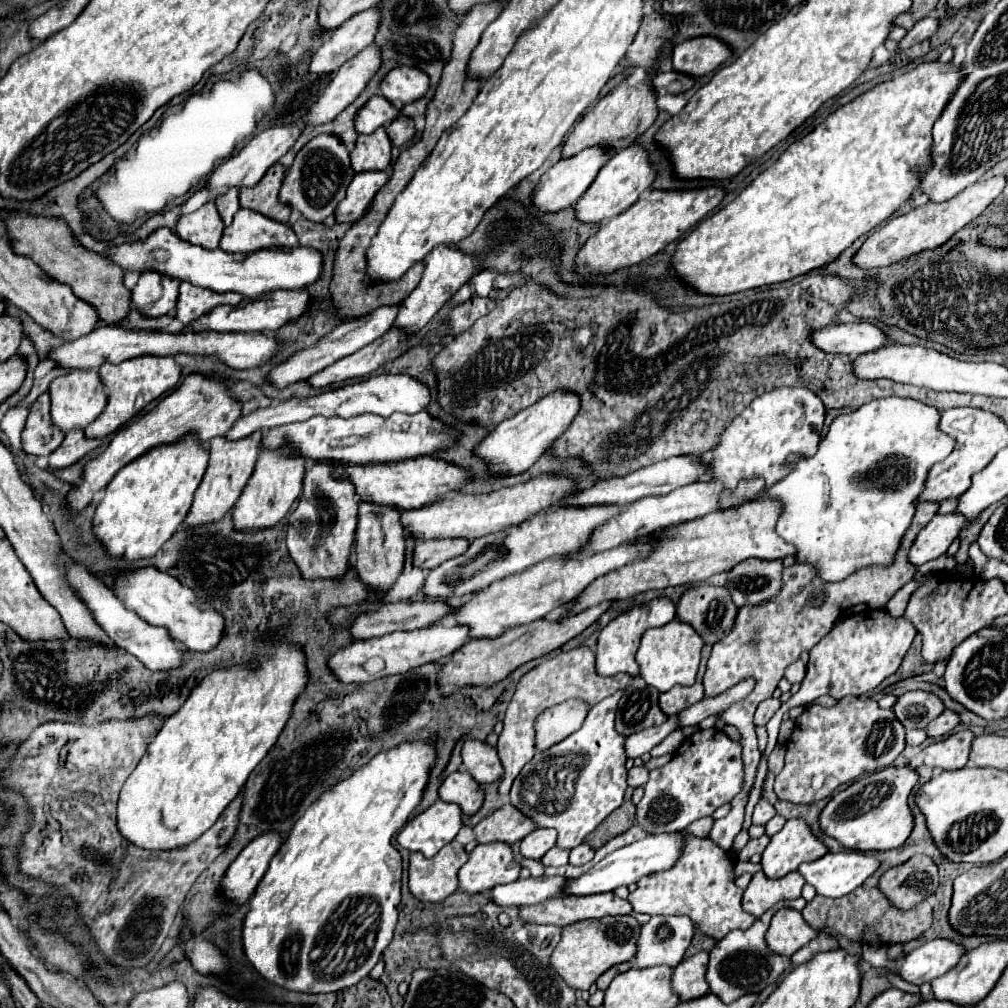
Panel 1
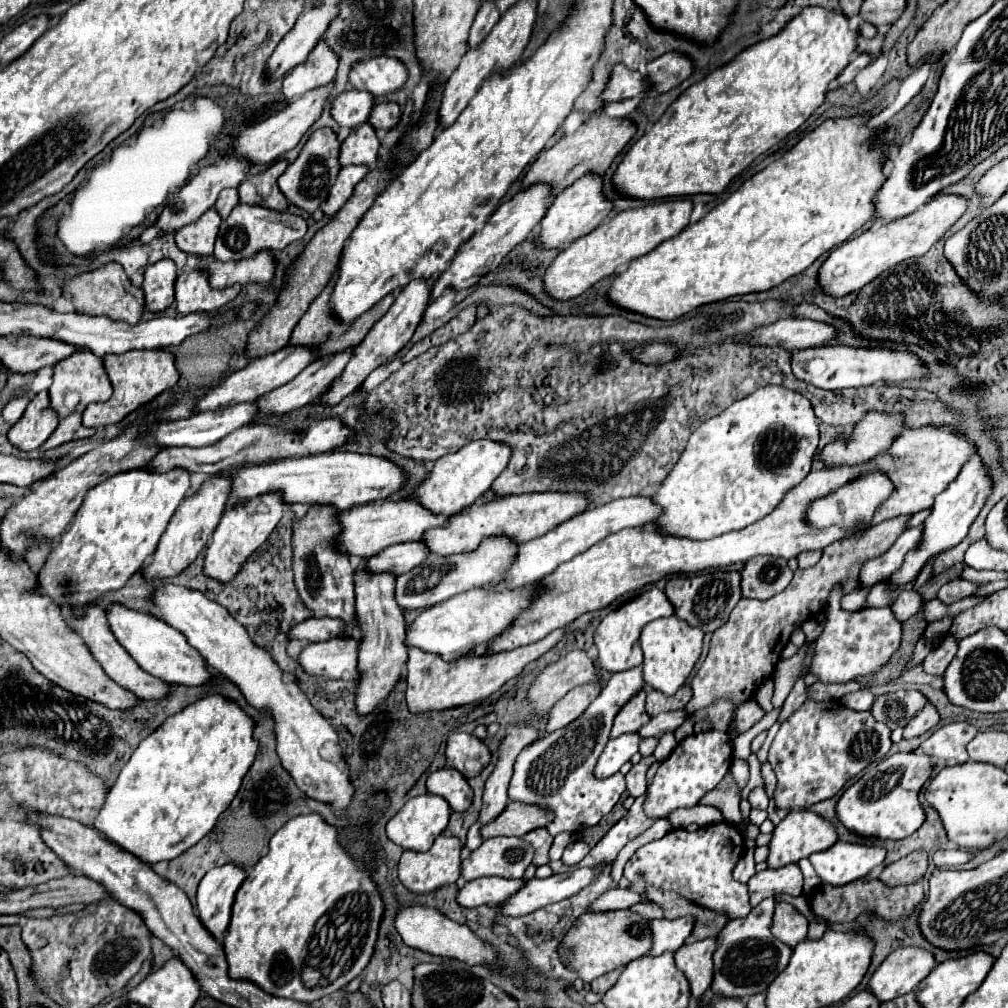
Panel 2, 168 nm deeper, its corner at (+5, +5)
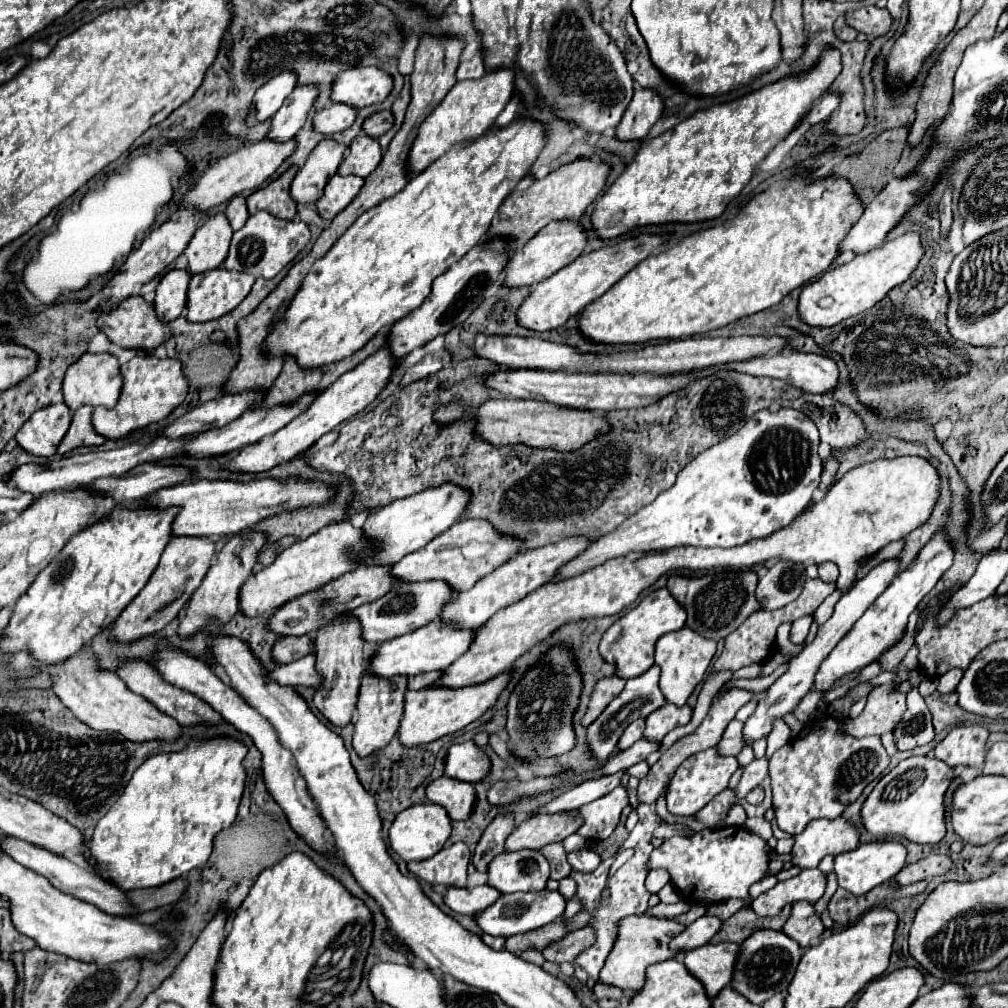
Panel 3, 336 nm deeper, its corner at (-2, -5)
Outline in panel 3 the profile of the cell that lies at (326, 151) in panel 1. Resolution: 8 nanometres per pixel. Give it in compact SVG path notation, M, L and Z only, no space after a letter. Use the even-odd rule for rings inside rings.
M321 140L313 152L309 154L305 166L297 172L295 180L291 182L291 198L297 204L311 204L323 196L323 190L337 174L337 168L343 160L341 144L335 140Z

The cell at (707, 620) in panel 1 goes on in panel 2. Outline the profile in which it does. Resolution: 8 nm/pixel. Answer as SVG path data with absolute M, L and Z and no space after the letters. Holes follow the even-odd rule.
M714 570L708 574L692 574L692 576L676 576L670 578L664 588L668 600L674 606L674 614L682 620L686 620L690 626L696 626L700 630L714 632L718 626L722 626L734 606L740 602L740 572L736 570Z

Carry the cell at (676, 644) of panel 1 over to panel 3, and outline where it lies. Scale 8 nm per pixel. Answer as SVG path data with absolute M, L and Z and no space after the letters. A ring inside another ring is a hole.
M681 628L677 632L669 632L661 636L655 644L655 664L661 668L661 678L659 678L659 688L665 696L667 702L683 706L695 686L705 678L705 672L715 656L715 642L701 638L697 632L691 628Z

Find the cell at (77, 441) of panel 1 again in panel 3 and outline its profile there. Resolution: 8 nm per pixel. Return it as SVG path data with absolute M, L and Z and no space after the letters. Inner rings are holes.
M83 406L81 410L77 410L73 414L73 422L65 434L65 438L61 440L59 448L57 448L57 454L67 454L75 448L81 448L83 446L101 446L101 442L105 444L105 438L99 436L93 426L91 426L91 412L93 408L89 406Z

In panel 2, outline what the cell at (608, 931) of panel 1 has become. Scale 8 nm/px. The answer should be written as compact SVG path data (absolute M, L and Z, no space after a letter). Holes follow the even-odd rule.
M612 910L612 912L586 912L582 914L564 938L560 956L584 982L626 966L628 962L648 954L652 948L650 920L634 914L632 910Z

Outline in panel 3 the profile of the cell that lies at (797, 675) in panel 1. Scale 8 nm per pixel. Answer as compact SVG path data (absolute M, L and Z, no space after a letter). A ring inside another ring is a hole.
M788 662L777 668L767 677L757 677L755 679L738 679L729 682L730 688L743 688L753 693L759 693L768 689L777 678L783 675L788 669Z

